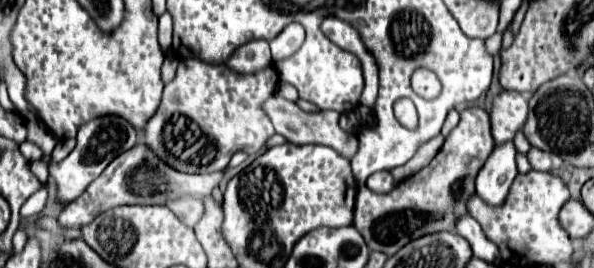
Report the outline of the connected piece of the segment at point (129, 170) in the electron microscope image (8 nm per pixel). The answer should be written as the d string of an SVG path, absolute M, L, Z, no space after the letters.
M139 143L133 149L121 153L117 159L113 159L107 169L83 191L81 197L77 197L73 203L69 203L61 215L59 225L63 229L79 229L81 225L89 225L97 215L105 213L107 209L113 209L117 205L165 205L169 199L177 199L185 193L197 193L205 195L221 181L223 173L209 173L209 175L187 175L173 171L169 165L159 161L153 151Z

